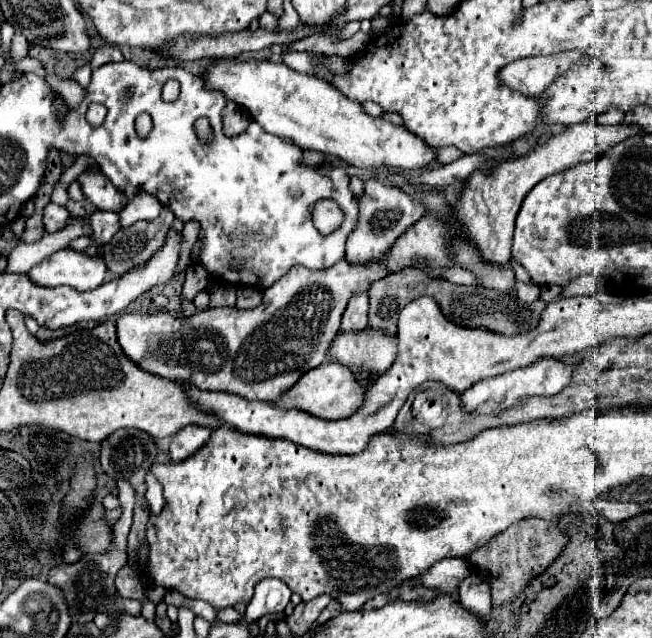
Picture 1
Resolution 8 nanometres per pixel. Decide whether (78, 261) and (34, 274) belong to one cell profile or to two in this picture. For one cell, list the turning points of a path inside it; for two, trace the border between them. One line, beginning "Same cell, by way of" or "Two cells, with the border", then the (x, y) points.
Same cell, by way of (56, 266)

